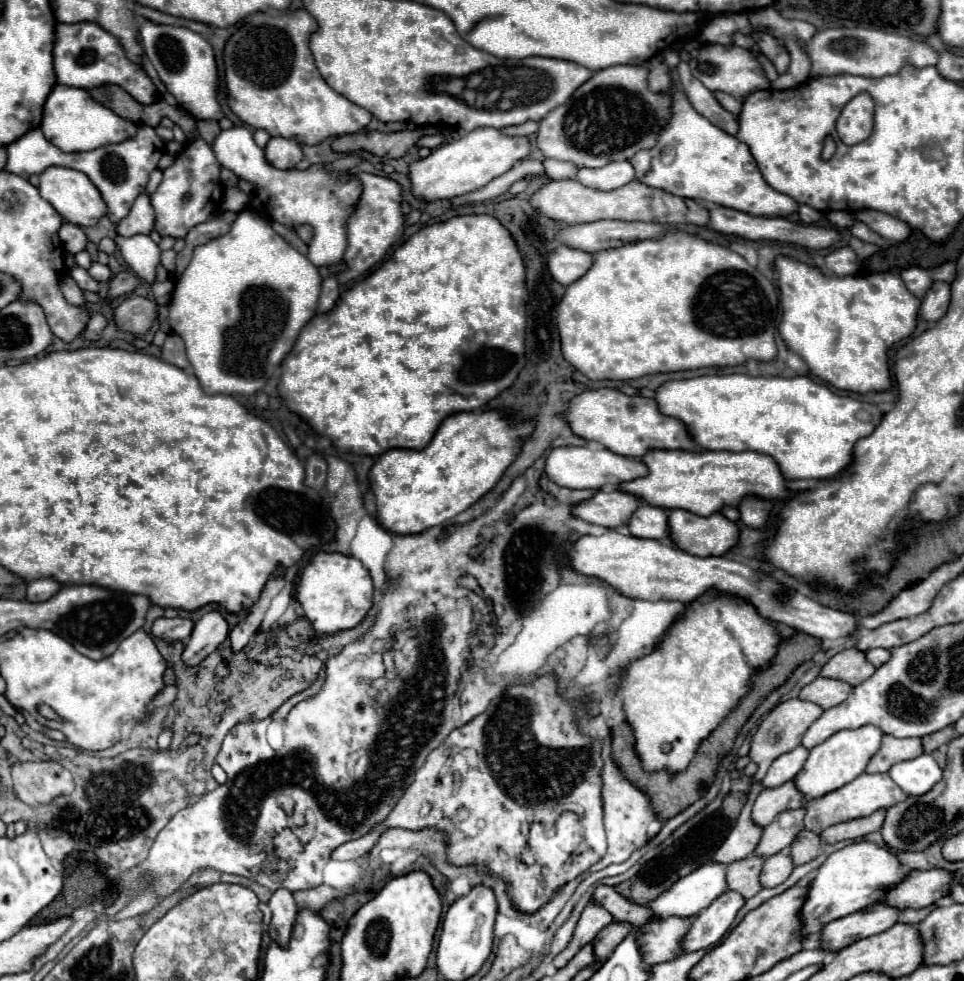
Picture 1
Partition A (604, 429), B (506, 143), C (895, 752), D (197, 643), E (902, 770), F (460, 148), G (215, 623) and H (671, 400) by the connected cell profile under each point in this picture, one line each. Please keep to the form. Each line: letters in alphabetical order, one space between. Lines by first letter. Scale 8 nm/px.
A
B F
C
D G
E
H

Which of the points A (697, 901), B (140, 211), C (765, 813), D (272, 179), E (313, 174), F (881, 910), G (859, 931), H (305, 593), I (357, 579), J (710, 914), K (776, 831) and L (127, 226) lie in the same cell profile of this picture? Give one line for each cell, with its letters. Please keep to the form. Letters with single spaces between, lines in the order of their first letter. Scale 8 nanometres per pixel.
A
B L
C
D E
F G
H I
J
K

